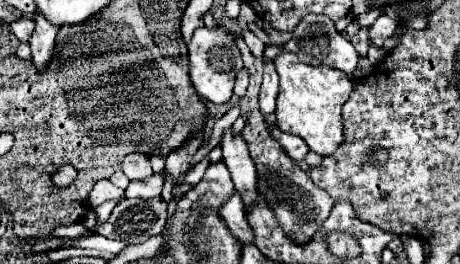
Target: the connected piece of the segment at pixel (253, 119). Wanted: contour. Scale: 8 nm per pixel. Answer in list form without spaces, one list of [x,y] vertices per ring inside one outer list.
[[[236,37],[236,43],[240,43],[240,53],[242,53],[244,65],[246,65],[248,73],[250,73],[250,87],[248,87],[246,95],[240,99],[242,117],[248,119],[248,123],[246,123],[244,131],[242,131],[242,137],[248,143],[250,155],[252,155],[254,165],[258,169],[258,189],[268,199],[268,205],[274,209],[274,213],[276,213],[280,225],[284,227],[284,231],[292,239],[296,239],[298,243],[308,243],[308,239],[312,239],[312,235],[316,233],[316,221],[324,221],[330,215],[334,199],[328,197],[326,191],[316,187],[312,183],[312,179],[308,177],[308,173],[304,173],[286,155],[286,151],[280,147],[280,143],[276,139],[272,139],[272,135],[268,133],[268,127],[264,123],[264,115],[258,109],[258,91],[260,91],[260,85],[262,85],[264,63],[250,53],[250,49],[244,43],[242,37]]]

